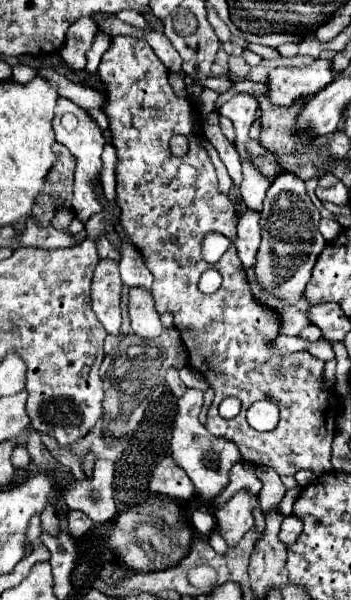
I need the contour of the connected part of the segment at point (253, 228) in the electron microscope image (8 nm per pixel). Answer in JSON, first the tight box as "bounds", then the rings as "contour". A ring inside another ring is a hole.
{"bounds":[234,210,260,274],"contour":[[[248,210],[246,214],[242,214],[238,222],[238,234],[236,234],[234,246],[238,250],[238,256],[240,256],[240,262],[246,274],[254,266],[256,250],[260,244],[260,224],[258,222],[260,222],[260,212],[254,212],[254,210]]]}

